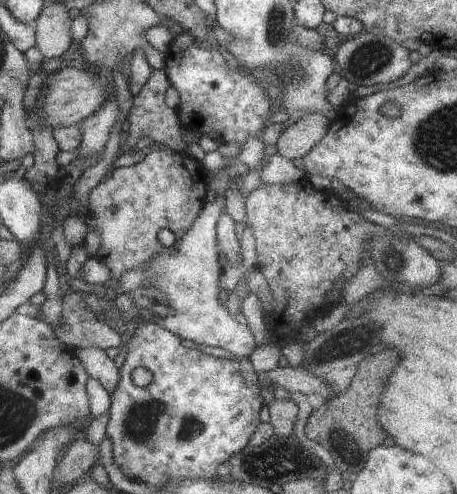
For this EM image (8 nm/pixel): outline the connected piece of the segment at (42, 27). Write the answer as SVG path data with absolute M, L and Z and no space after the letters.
M58 2L43 8L34 26L36 49L46 58L60 58L72 44L72 21Z

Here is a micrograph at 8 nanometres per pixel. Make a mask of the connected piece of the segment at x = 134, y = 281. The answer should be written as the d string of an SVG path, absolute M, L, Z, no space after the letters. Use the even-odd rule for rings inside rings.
M217 194L212 202L204 202L200 214L190 230L181 238L179 247L172 255L157 255L144 269L127 270L120 278L121 292L138 287L155 287L166 294L174 309L162 320L164 328L181 340L192 340L196 344L219 346L232 352L236 358L249 357L255 350L254 337L249 327L236 321L218 298L219 278L223 274L216 250L216 223L225 212L225 199ZM203 332L210 332L204 334Z

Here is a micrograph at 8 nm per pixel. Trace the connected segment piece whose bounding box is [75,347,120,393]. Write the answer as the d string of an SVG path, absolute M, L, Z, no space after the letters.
M82 347L76 349L75 354L83 362L88 374L96 378L109 393L116 388L120 380L119 368L104 350Z

